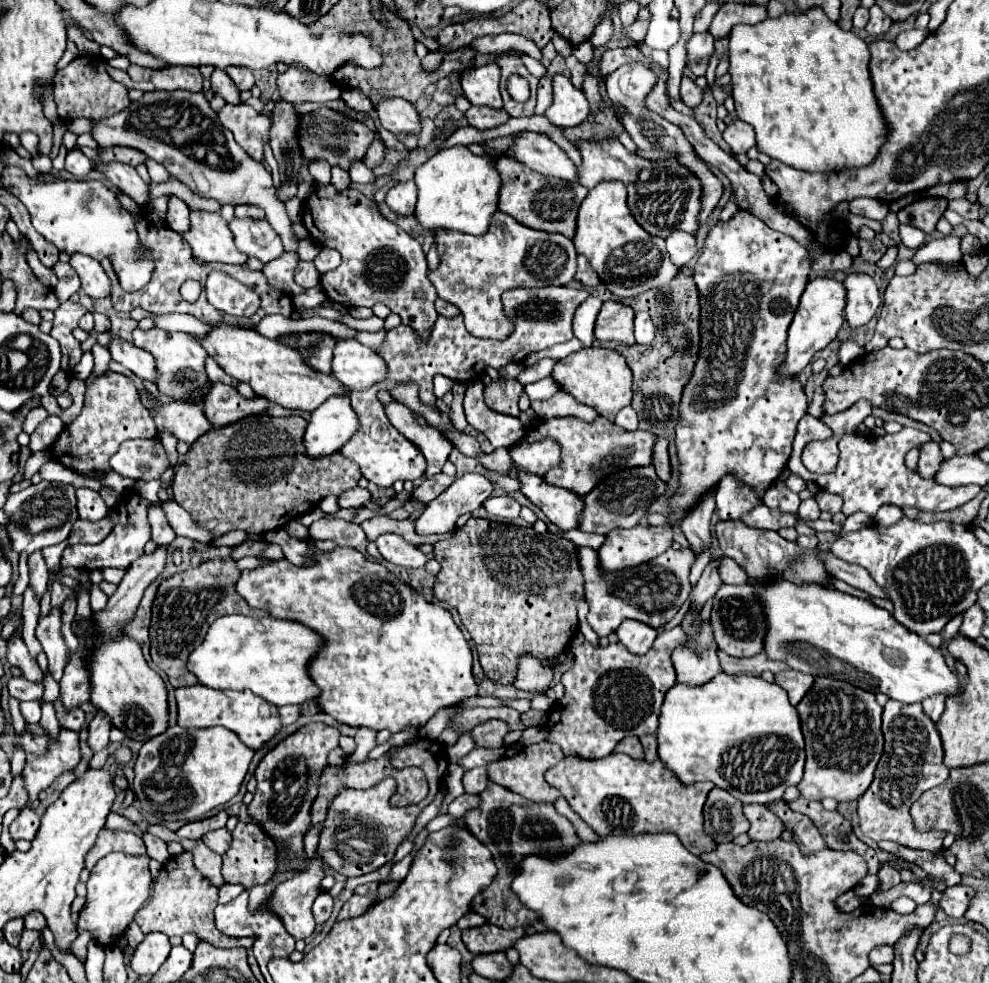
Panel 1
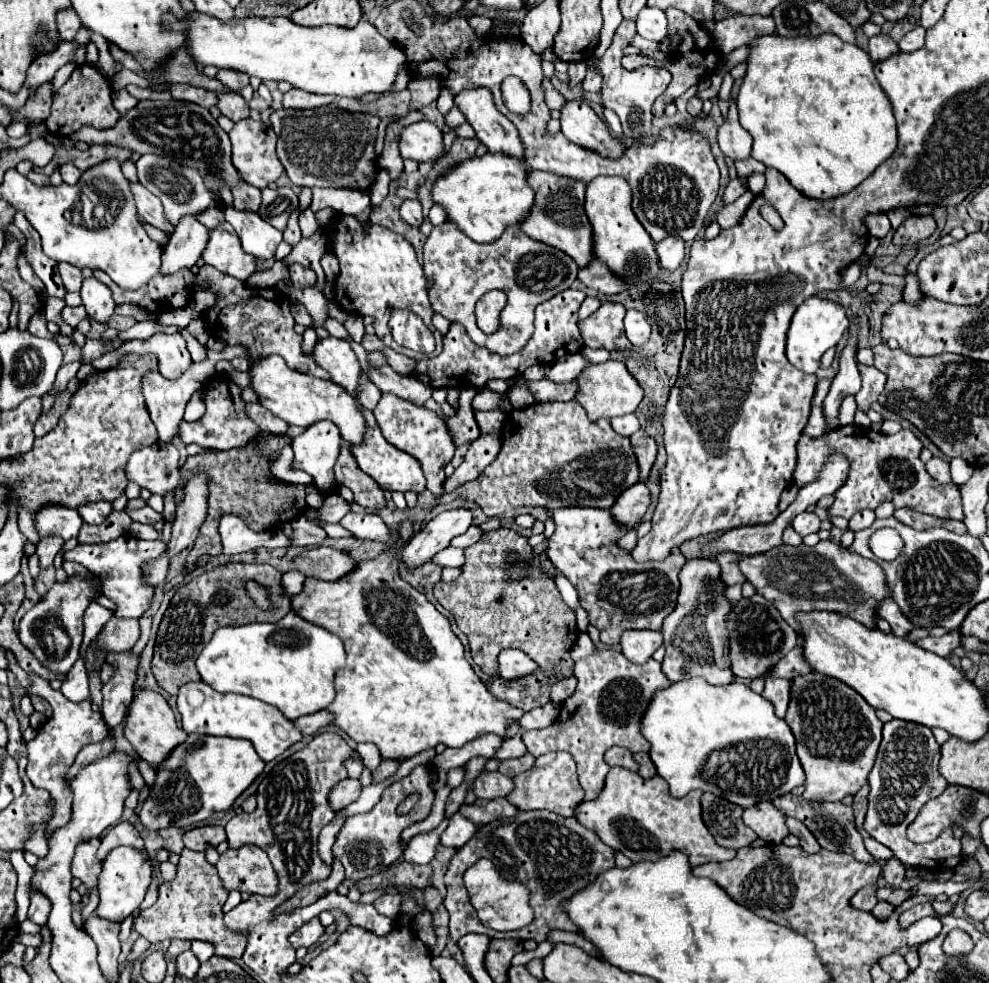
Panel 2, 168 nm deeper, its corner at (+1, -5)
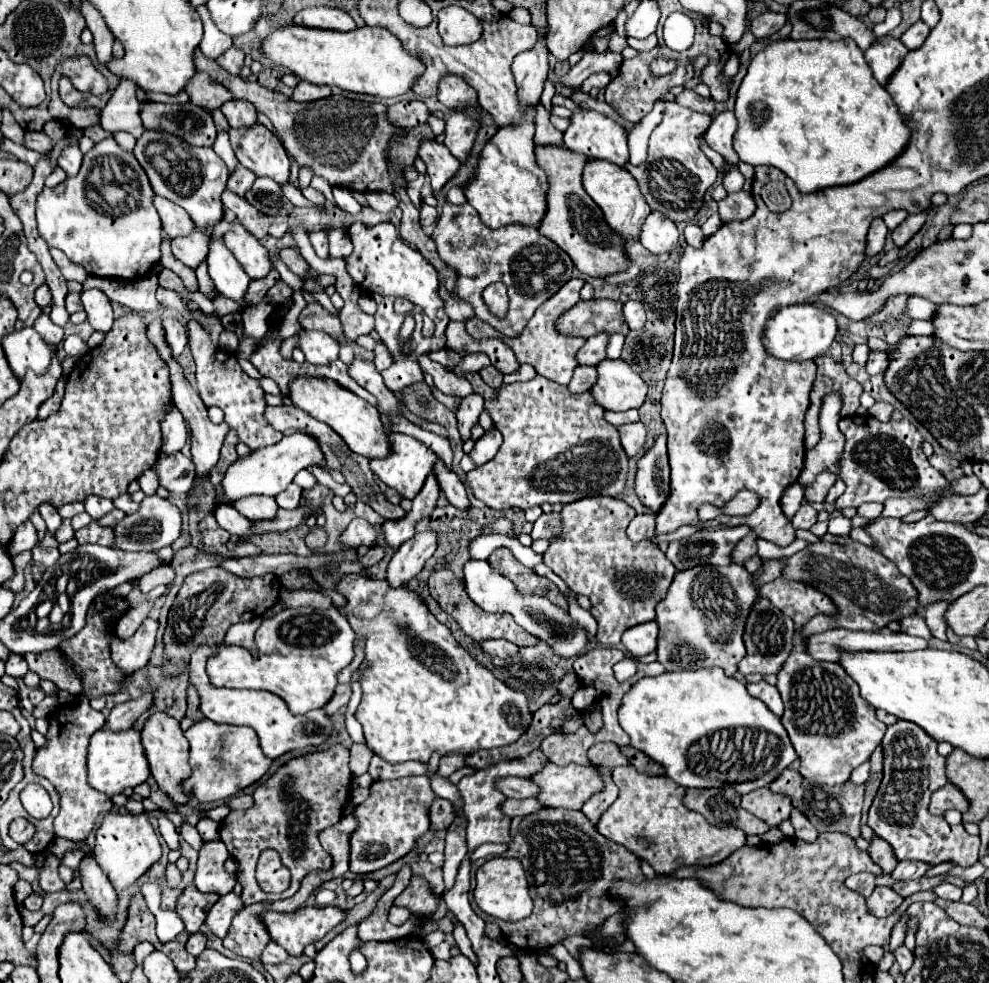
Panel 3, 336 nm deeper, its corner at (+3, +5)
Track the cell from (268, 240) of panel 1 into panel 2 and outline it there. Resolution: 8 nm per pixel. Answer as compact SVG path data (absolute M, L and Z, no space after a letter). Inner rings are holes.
M226 208L226 222L230 222L232 228L236 230L244 252L260 260L274 258L276 248L282 242L280 230L264 222L254 212L240 212L234 208Z

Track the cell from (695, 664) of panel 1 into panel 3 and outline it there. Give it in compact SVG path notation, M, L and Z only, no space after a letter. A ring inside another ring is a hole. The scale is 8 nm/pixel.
M742 564L730 566L696 566L674 576L674 582L668 588L664 600L656 606L656 622L660 626L658 634L658 662L666 666L668 672L676 672L682 668L706 668L720 666L726 676L734 676L738 670L738 662L744 658L744 622L748 618L748 610L752 610L752 602L756 602L758 592L752 584L752 574L746 572Z

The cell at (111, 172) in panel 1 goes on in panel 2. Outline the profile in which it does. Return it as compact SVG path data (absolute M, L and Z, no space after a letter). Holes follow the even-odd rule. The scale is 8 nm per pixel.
M130 182L130 190L134 192L134 202L136 202L138 216L144 222L148 222L148 224L152 224L160 230L166 230L166 232L174 230L172 224L166 224L162 204L152 192L146 192L146 188L142 188L142 184L138 184L138 182Z

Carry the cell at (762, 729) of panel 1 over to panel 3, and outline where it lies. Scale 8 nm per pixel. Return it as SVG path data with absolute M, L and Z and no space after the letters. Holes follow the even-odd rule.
M720 668L680 670L640 678L628 694L624 694L618 718L630 736L630 746L662 764L666 774L684 788L732 786L738 794L748 794L768 786L798 758L780 718L776 718L764 702L752 698L742 682L728 678Z

